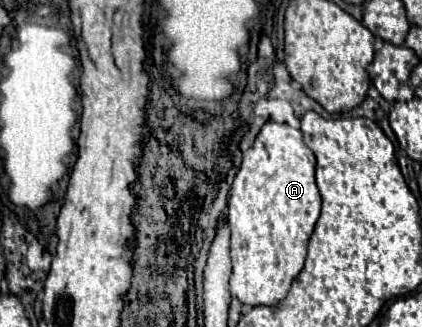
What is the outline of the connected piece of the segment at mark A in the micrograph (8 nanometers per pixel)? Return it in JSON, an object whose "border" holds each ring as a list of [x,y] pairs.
{"border":[[[266,121],[258,131],[254,145],[244,153],[242,165],[228,197],[228,225],[232,231],[232,275],[230,293],[244,305],[278,305],[290,291],[290,283],[302,271],[306,245],[320,215],[320,193],[314,179],[316,157],[302,139],[302,133],[286,123]]]}

